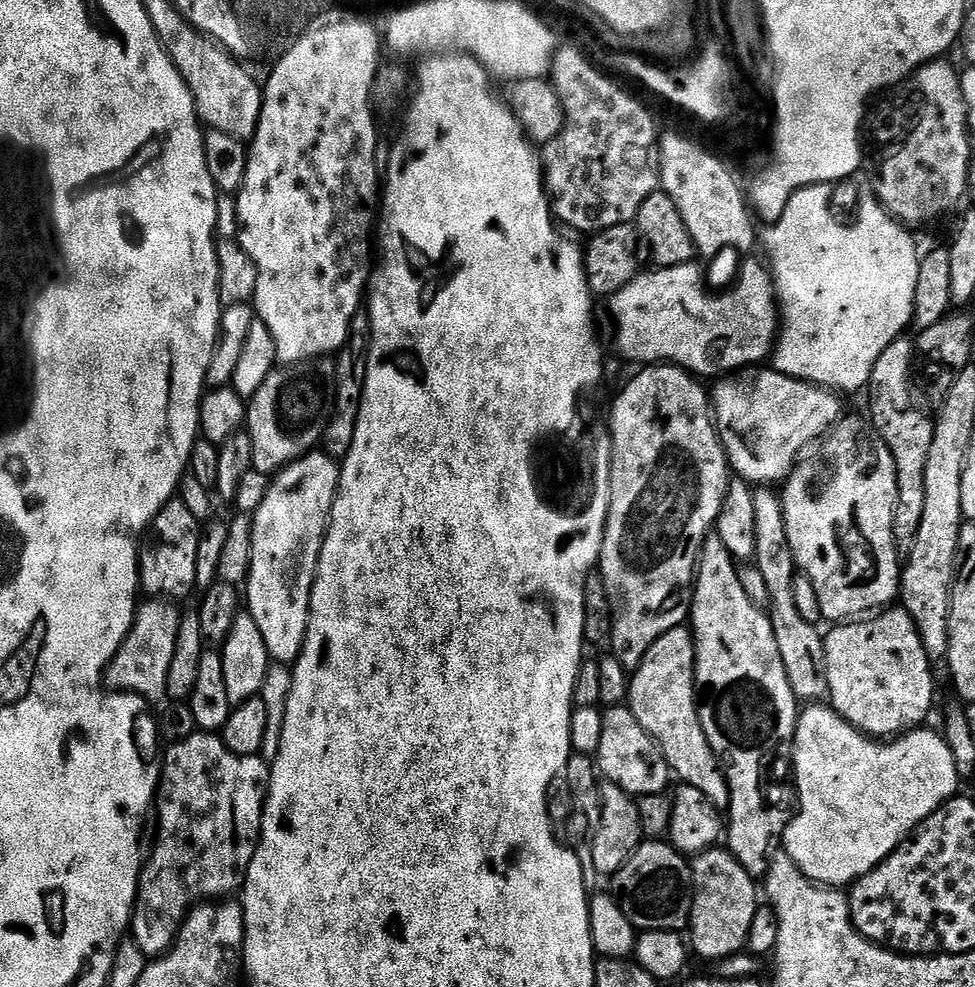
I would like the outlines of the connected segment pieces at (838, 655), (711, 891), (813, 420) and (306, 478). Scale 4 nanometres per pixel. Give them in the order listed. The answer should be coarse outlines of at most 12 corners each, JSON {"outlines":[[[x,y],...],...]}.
{"outlines":[[[902,606],[824,636],[830,707],[895,738],[932,708],[934,664]],[[726,847],[690,860],[691,951],[743,953],[757,881]],[[771,366],[720,378],[710,411],[731,471],[787,480],[846,412]],[[313,450],[251,513],[246,611],[295,665],[341,465]]]}

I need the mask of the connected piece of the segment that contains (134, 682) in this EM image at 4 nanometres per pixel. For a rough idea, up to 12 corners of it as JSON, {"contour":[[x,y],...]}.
{"contour":[[137,607],[104,684],[149,702],[167,697],[182,612]]}

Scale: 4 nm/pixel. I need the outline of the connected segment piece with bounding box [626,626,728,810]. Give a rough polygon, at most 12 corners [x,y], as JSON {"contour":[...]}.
{"contour":[[692,629],[666,630],[626,707],[716,808],[726,778],[702,730]]}

